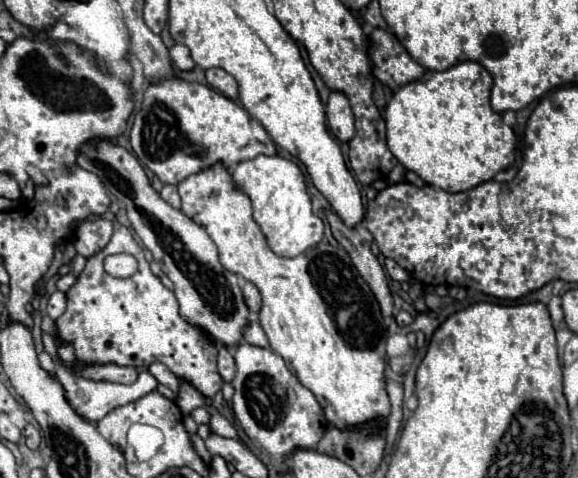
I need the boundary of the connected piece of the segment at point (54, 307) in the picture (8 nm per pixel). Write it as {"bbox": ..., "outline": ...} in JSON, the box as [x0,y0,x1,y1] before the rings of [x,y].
{"bbox":[47,291,67,319],"outline":[[[55,291],[49,297],[49,305],[47,305],[47,313],[51,319],[59,319],[67,309],[67,295],[63,291]]]}

